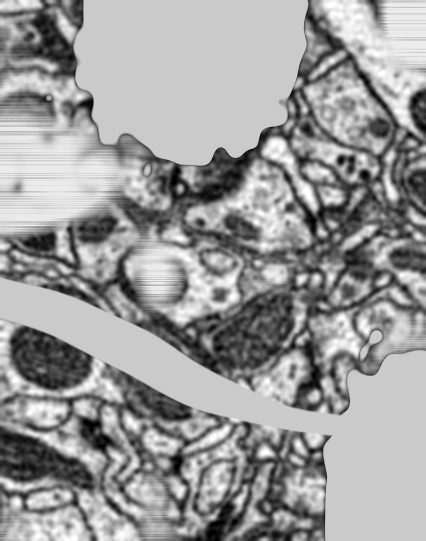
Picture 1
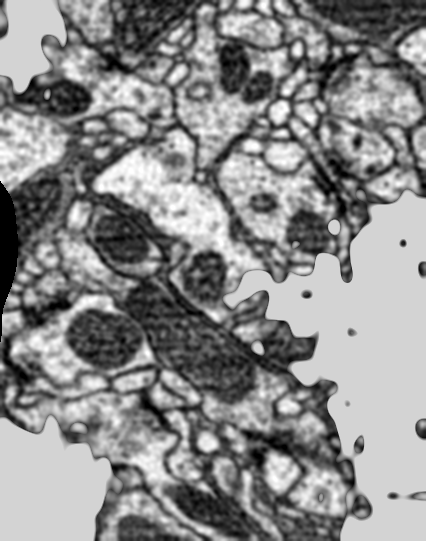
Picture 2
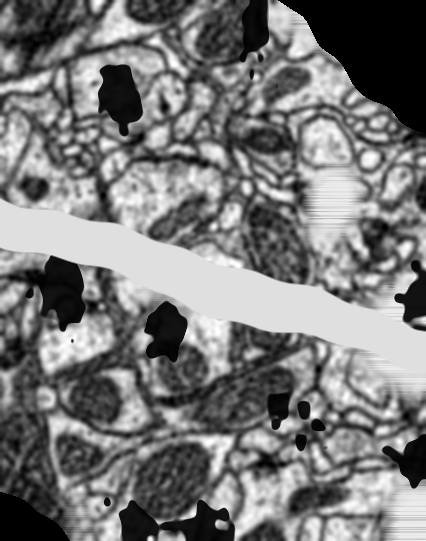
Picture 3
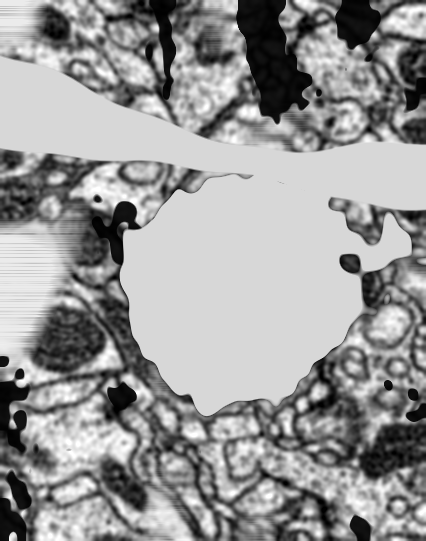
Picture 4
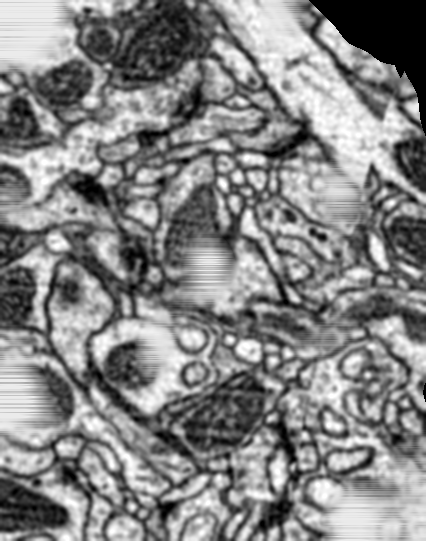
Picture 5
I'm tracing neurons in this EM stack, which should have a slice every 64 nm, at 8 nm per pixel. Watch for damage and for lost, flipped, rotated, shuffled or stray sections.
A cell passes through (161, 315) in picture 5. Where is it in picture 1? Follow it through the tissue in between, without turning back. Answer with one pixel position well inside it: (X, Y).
(171, 233)

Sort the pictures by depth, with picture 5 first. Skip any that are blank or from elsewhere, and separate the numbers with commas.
5, 1, 3, 4, 2

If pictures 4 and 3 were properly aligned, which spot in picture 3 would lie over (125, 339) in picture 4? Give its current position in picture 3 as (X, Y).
(206, 425)

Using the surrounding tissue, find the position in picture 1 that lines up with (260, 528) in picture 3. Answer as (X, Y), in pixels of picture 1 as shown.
(35, 450)

